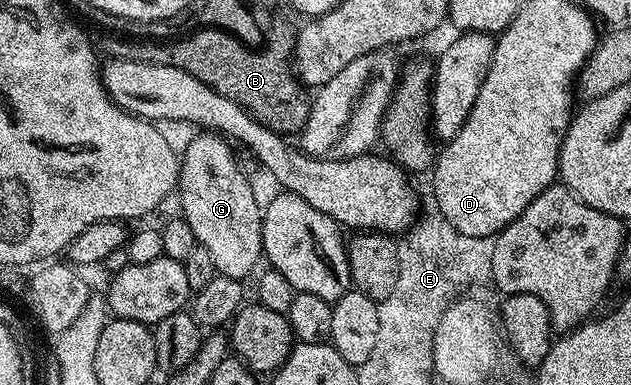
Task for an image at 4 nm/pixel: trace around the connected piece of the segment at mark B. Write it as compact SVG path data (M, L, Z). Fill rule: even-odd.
M287 25L273 26L271 33L269 29L269 40L265 45L265 48L270 51L271 57L251 57L255 49L244 45L242 41L231 36L230 33L226 33L224 37L219 37L219 34L222 32L220 29L210 27L201 29L200 33L193 34L194 32L192 32L182 39L175 39L170 43L160 43L154 39L134 39L135 41L115 39L119 41L112 43L110 56L124 61L148 61L158 65L172 65L181 71L189 71L189 75L193 75L193 79L201 79L201 83L213 87L213 91L233 99L233 103L237 103L242 109L252 113L263 125L268 125L274 133L282 133L284 135L298 134L307 122L311 101L308 95L306 97L303 94L305 92L304 86L299 78L296 77L293 68L296 30L294 28L291 30Z

